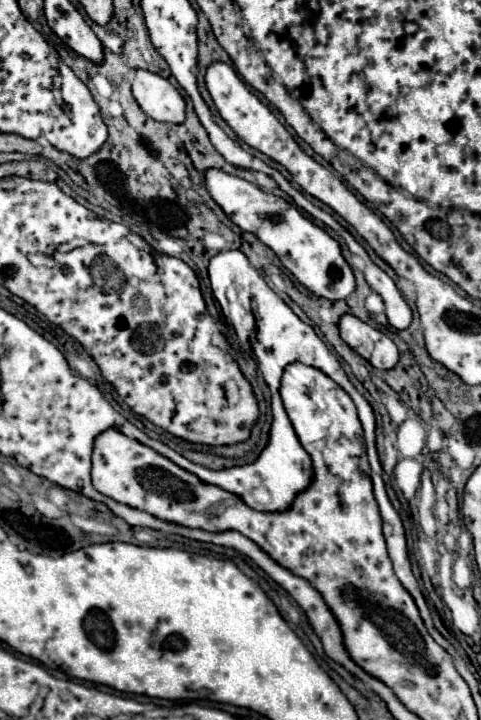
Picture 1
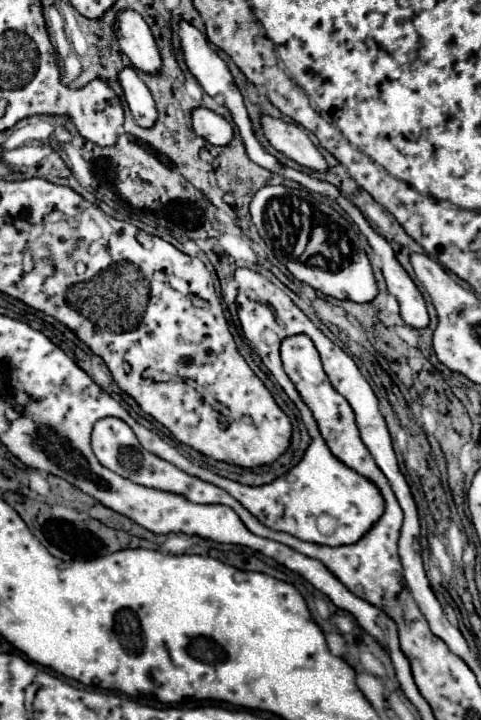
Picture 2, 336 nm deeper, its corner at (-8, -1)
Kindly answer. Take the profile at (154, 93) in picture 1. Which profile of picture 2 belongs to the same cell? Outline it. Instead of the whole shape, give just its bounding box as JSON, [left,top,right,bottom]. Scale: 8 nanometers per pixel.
[191,107,233,145]

